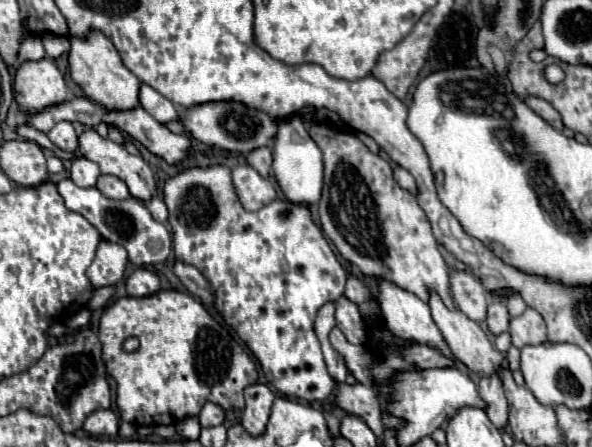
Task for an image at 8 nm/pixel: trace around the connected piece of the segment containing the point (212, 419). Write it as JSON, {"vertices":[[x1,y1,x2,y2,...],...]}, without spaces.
{"vertices":[[207,403,199,413,201,427,215,427,215,425,221,425,223,421,225,421,225,411,215,403]]}

